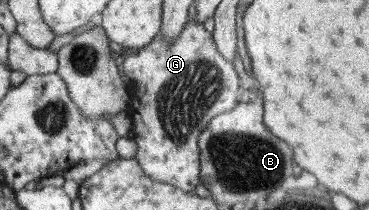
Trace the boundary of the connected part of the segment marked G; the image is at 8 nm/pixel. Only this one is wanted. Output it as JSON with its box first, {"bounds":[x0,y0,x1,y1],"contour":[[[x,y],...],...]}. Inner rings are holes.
{"bounds":[123,20,239,193],"contour":[[[191,20],[173,43],[167,43],[163,34],[157,35],[153,41],[139,49],[137,54],[125,56],[123,62],[125,76],[135,82],[135,94],[129,107],[134,127],[129,137],[137,144],[135,157],[149,177],[157,182],[167,182],[184,192],[194,193],[201,184],[201,133],[213,118],[230,111],[238,103],[239,76],[232,62],[220,54],[214,42],[214,32],[205,30],[203,24],[197,24],[197,20]]]}

